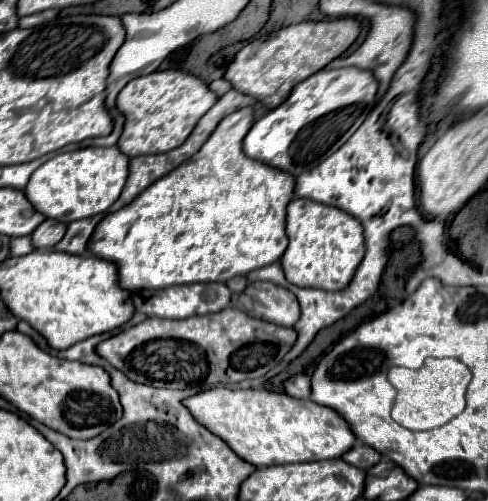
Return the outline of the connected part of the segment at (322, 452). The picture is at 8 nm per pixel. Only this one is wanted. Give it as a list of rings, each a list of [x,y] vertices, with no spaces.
[[[216,387],[186,399],[184,405],[206,429],[222,437],[232,451],[256,467],[334,459],[342,457],[356,443],[356,435],[338,411],[318,405],[312,399],[296,399],[286,393]]]

